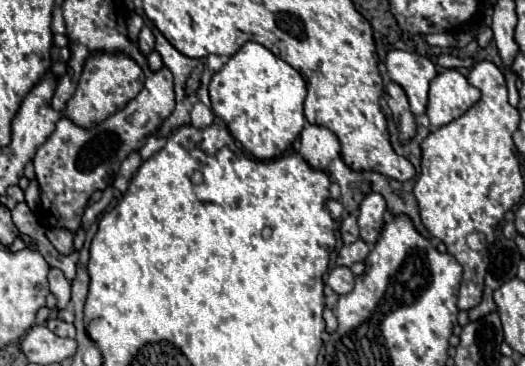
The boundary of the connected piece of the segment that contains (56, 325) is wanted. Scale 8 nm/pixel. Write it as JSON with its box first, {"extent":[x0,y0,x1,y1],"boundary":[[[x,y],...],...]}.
{"extent":[47,319,75,338],"boundary":[[[49,319],[47,327],[53,330],[59,336],[67,336],[67,338],[75,338],[75,328],[71,324],[59,319]]]}

